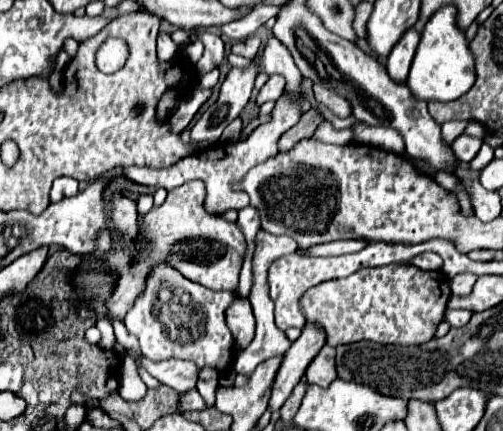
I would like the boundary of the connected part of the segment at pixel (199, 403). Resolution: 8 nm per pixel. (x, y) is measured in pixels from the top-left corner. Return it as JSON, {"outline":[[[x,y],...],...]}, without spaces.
{"outline":[[[188,390],[188,392],[182,392],[180,394],[180,406],[184,410],[202,410],[206,408],[202,396],[198,394],[198,390]]]}

